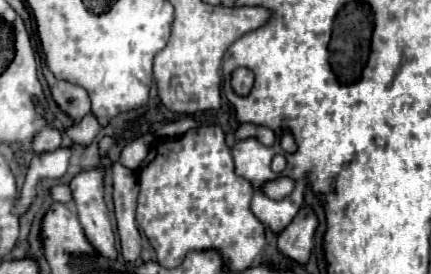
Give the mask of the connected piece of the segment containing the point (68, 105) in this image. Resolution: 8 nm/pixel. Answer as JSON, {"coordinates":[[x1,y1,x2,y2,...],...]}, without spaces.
{"coordinates":[[51,73,47,77,47,83,49,83,51,95,57,101,57,105,61,107,61,111,65,111,75,121,81,121,91,111,89,95,85,93,85,89,81,89,77,85,71,85,67,81,55,79]]}

